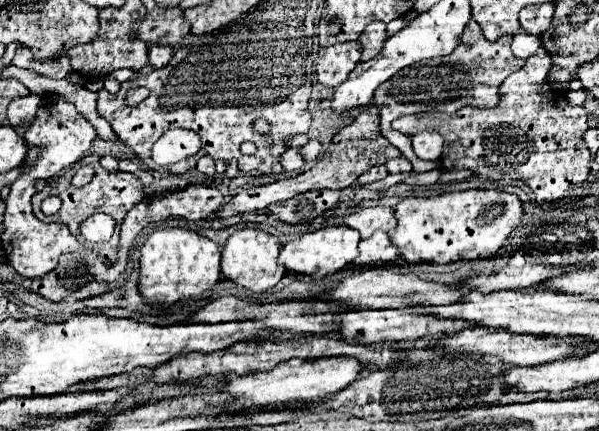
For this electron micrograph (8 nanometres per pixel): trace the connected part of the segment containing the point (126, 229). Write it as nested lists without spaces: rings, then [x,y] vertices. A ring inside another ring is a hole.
[[[187,186],[185,190],[175,190],[171,192],[169,196],[145,196],[143,202],[135,204],[133,210],[125,216],[125,222],[123,222],[123,230],[121,230],[121,246],[119,246],[119,260],[115,264],[115,268],[105,268],[103,262],[99,262],[99,268],[95,270],[89,270],[87,276],[91,280],[97,280],[97,282],[115,282],[127,268],[127,262],[129,262],[129,248],[135,240],[135,236],[149,224],[149,222],[159,222],[159,220],[165,220],[167,216],[183,216],[183,218],[189,218],[189,220],[201,220],[201,218],[211,218],[215,216],[215,212],[223,206],[223,194],[219,188],[215,186]]]

